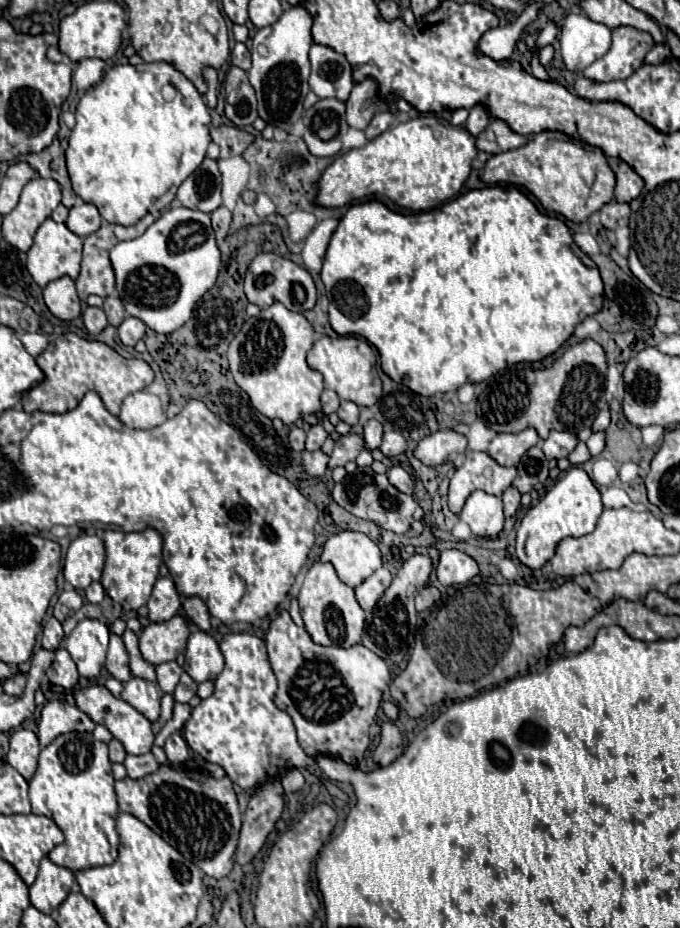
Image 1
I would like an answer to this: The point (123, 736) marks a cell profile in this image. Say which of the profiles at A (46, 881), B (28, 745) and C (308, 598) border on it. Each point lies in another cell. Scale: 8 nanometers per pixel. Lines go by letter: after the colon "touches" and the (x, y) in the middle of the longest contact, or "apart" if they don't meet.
A: apart
B: apart
C: apart

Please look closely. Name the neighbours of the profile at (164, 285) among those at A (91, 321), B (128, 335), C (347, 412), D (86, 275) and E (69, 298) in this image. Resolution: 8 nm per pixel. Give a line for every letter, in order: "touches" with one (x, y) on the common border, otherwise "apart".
A: apart
B: touches (138, 319)
C: apart
D: touches (120, 242)
E: apart

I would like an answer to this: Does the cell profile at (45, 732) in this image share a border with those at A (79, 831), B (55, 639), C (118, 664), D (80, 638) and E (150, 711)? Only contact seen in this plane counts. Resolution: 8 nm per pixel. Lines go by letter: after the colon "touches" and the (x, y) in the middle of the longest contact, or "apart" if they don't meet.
A: touches (65, 733)
B: apart
C: apart
D: apart
E: apart

